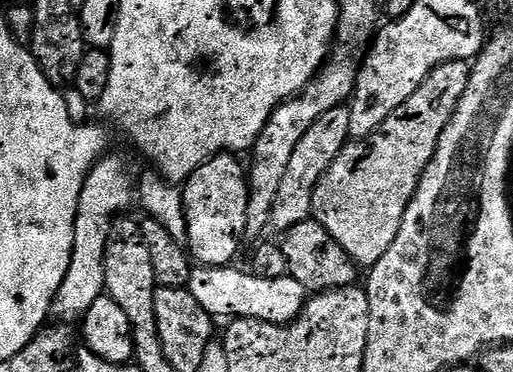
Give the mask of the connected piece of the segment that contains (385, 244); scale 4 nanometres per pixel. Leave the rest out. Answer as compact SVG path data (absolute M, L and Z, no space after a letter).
M454 59L433 69L413 97L372 135L348 141L321 177L311 202L314 222L320 223L356 264L364 263L367 269L374 267L393 245L405 209L419 187L445 125L449 125L457 109L457 101L461 101L461 93L465 93L465 85L469 85L470 76L471 63L466 59Z

